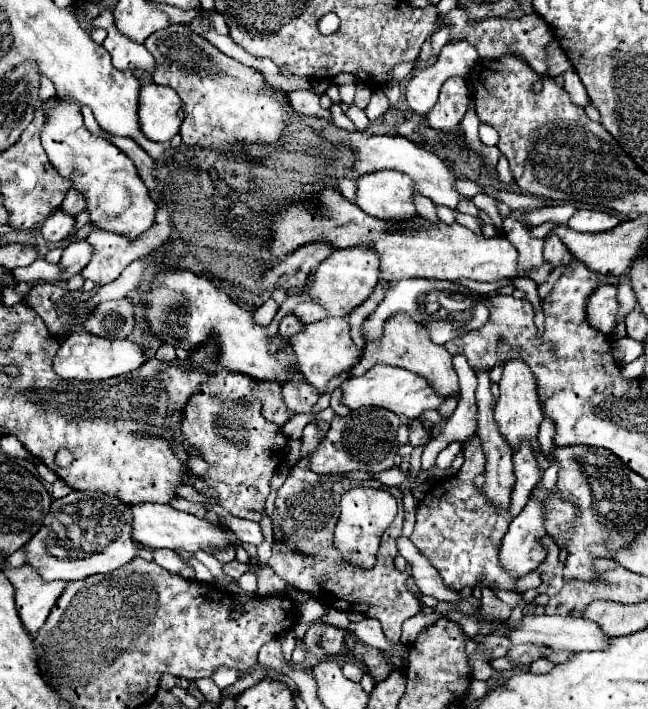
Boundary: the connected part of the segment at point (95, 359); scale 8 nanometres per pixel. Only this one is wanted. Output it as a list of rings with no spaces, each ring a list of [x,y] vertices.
[[[81,332],[81,334],[71,334],[71,338],[61,342],[61,348],[53,358],[53,370],[59,378],[69,382],[75,380],[97,382],[97,380],[109,380],[113,376],[133,372],[143,362],[145,362],[145,350],[131,340],[107,340],[107,338],[93,336],[89,332]]]

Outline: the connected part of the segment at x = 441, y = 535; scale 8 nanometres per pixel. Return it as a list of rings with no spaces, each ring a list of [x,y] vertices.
[[[477,436],[465,444],[465,462],[461,470],[449,478],[441,480],[417,506],[417,522],[411,534],[415,548],[435,566],[443,582],[461,590],[463,586],[499,586],[505,590],[515,590],[513,578],[507,578],[507,572],[499,566],[499,546],[511,522],[509,510],[497,512],[491,502],[485,498],[483,490],[473,486],[473,478],[485,472],[485,454]]]

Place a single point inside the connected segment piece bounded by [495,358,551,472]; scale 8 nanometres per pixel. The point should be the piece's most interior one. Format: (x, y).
(517, 413)

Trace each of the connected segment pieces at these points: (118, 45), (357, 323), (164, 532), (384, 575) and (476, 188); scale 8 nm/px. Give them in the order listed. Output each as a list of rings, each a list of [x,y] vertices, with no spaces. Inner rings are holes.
[[[103,10],[95,18],[93,26],[101,26],[107,30],[107,38],[105,38],[103,46],[111,54],[115,68],[119,68],[119,70],[143,68],[143,70],[147,70],[147,78],[153,76],[153,70],[155,70],[153,62],[155,60],[151,58],[151,52],[143,44],[137,44],[137,42],[125,38],[123,34],[119,34],[119,30],[115,30],[111,10]]]
[[[379,282],[376,286],[374,292],[369,296],[363,304],[358,306],[353,312],[349,315],[349,324],[350,324],[350,335],[355,343],[355,345],[364,351],[365,347],[365,338],[362,331],[362,324],[365,319],[375,310],[377,304],[383,300],[385,292],[391,283],[388,282]]]
[[[133,504],[129,508],[133,514],[131,538],[133,542],[147,548],[169,548],[169,550],[183,548],[187,552],[195,552],[195,550],[205,550],[207,546],[221,548],[223,542],[227,542],[229,538],[221,526],[213,526],[203,518],[179,512],[169,504]]]
[[[303,458],[295,468],[291,468],[287,480],[277,490],[275,510],[271,514],[273,554],[267,560],[267,564],[287,584],[313,596],[315,600],[319,600],[321,604],[329,608],[343,610],[343,612],[361,612],[365,616],[377,618],[383,624],[385,638],[391,644],[395,644],[385,654],[395,668],[401,668],[407,664],[407,656],[409,656],[409,648],[399,646],[401,624],[421,610],[419,600],[405,586],[405,580],[411,576],[411,572],[409,570],[401,572],[393,566],[393,560],[397,556],[395,540],[401,536],[403,510],[399,508],[397,518],[391,522],[391,526],[383,534],[375,568],[359,570],[355,566],[349,566],[347,562],[339,558],[339,552],[333,548],[333,530],[339,516],[341,494],[359,486],[359,482],[347,480],[347,478],[319,476],[307,470],[305,464],[307,464],[307,458]]]
[[[459,178],[457,180],[457,192],[463,196],[463,198],[473,198],[475,194],[481,192],[481,186],[477,182],[471,182],[467,178]]]

